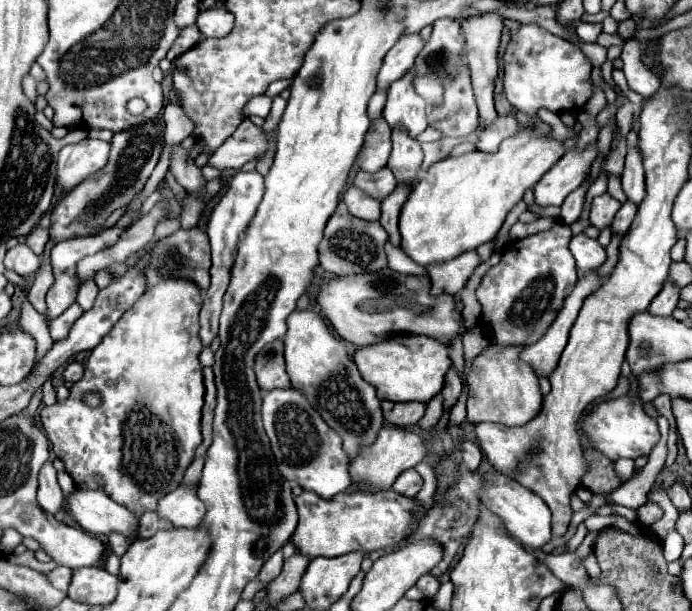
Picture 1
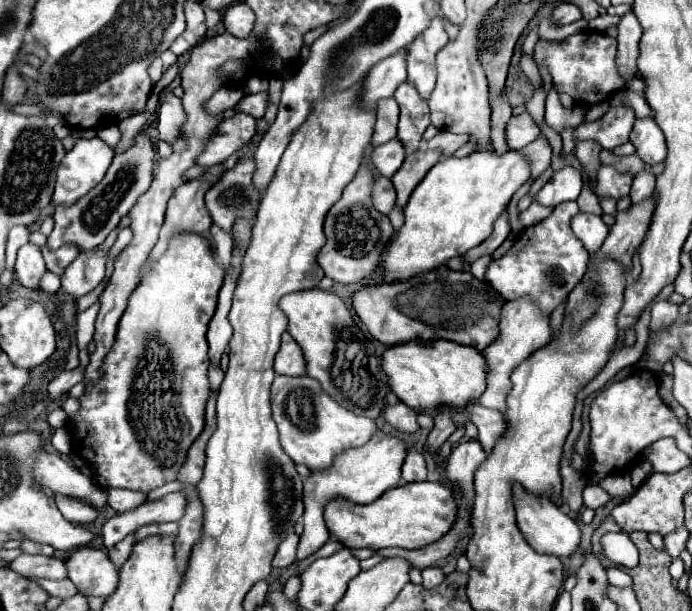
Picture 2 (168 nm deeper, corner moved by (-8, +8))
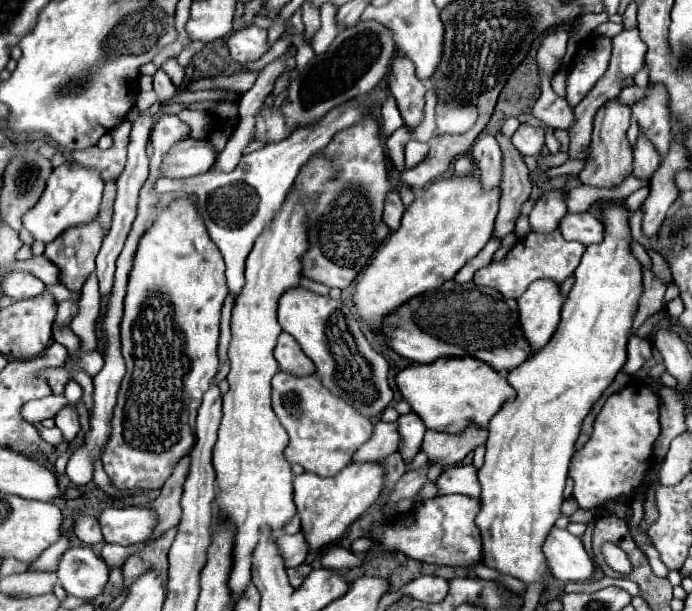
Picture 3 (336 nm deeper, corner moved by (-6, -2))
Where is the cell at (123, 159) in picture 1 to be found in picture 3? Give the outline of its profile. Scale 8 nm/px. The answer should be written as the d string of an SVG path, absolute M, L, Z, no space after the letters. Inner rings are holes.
M92 222L76 230L66 230L60 240L50 242L44 256L58 264L58 282L72 292L80 292L86 278L96 270L96 254L106 232Z

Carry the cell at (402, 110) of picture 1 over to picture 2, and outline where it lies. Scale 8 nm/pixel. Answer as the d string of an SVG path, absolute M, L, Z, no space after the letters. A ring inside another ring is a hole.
M434 18L430 28L422 32L406 50L408 50L408 80L418 90L424 102L430 100L430 94L436 84L436 68L434 60L438 50L448 42L448 34L444 30L444 20Z

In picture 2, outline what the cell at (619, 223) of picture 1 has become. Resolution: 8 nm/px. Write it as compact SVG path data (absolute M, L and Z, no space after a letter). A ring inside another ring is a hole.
M640 172L634 182L632 182L632 190L630 190L630 200L632 204L640 204L644 200L648 200L654 192L654 174L650 172Z

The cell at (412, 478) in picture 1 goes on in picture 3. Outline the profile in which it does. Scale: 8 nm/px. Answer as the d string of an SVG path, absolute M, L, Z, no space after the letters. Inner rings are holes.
M404 414L398 418L398 432L400 432L400 446L398 452L402 454L404 462L408 464L420 450L420 442L424 438L426 426L416 414Z

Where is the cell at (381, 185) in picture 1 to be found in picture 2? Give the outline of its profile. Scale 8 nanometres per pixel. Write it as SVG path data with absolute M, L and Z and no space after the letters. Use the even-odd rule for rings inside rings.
M394 138L394 140L390 140L390 142L374 148L374 152L370 154L370 164L376 170L376 174L392 178L394 172L398 172L398 168L402 166L404 154L406 154L406 150Z

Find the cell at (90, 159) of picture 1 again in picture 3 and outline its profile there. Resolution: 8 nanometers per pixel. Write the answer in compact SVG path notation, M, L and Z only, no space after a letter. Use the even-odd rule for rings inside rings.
M66 162L52 170L52 174L46 182L46 190L42 192L40 200L22 218L24 228L34 236L34 240L48 244L48 242L56 240L64 230L92 222L100 210L102 190L104 190L104 182L102 182L98 170L86 168L78 162Z

